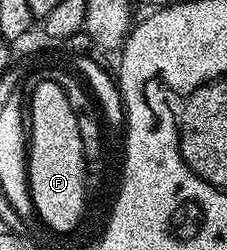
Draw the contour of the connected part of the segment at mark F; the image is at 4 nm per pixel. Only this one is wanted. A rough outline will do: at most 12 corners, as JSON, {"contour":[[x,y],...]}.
{"contour":[[37,80],[29,190],[49,222],[85,219],[84,143],[62,86]]}

